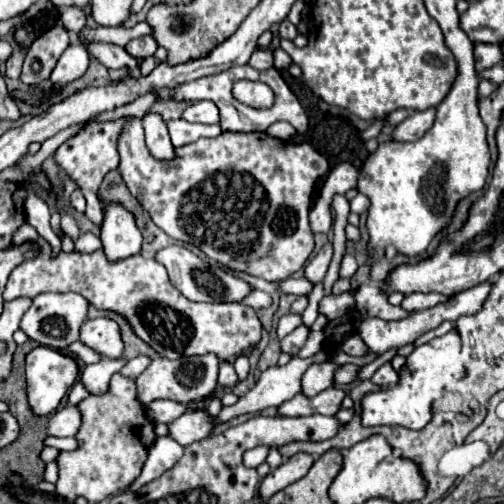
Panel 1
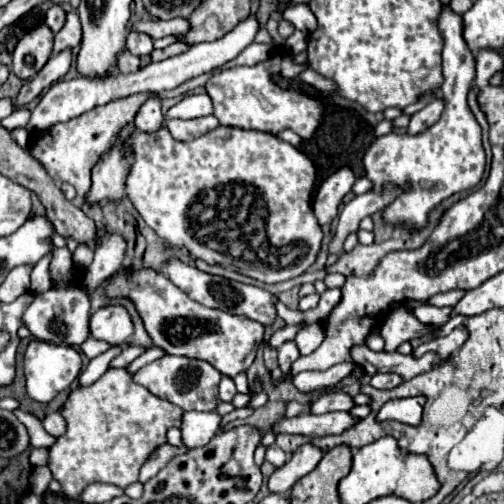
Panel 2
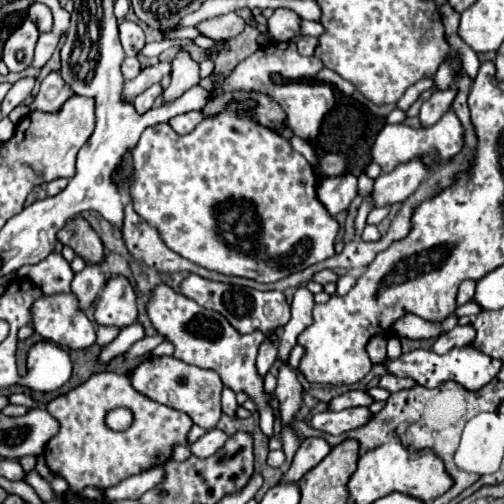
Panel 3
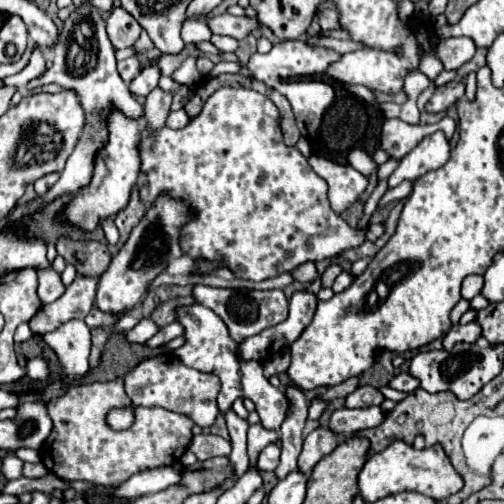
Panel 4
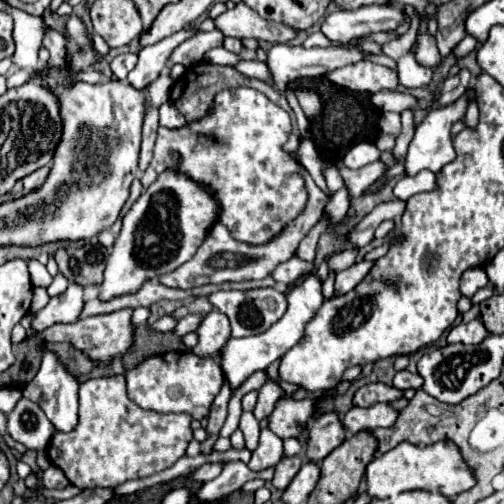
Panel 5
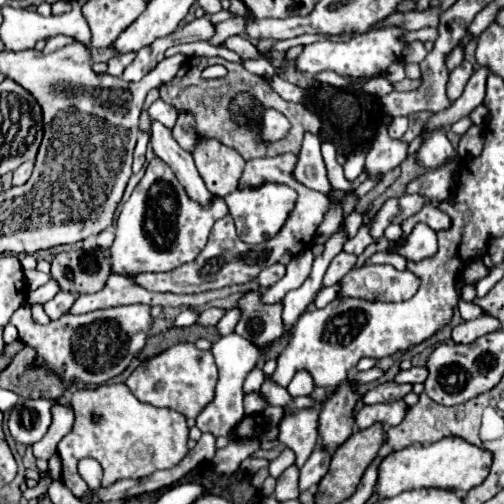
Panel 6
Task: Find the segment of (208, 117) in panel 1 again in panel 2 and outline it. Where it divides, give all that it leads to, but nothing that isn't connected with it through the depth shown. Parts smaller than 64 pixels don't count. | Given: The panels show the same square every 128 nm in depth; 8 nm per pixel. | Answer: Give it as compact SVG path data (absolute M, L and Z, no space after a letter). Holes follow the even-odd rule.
M206 92L202 94L188 94L180 104L172 106L166 114L166 118L200 118L200 116L208 116L212 114L212 100Z

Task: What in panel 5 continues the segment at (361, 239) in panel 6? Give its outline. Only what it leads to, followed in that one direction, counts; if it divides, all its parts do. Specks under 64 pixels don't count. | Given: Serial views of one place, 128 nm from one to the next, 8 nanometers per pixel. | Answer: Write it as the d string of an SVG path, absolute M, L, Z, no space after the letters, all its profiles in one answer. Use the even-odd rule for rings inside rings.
M350 248L350 250L344 250L344 252L338 252L334 254L330 260L328 260L328 270L330 272L340 272L344 268L350 268L354 262L356 262L356 248Z

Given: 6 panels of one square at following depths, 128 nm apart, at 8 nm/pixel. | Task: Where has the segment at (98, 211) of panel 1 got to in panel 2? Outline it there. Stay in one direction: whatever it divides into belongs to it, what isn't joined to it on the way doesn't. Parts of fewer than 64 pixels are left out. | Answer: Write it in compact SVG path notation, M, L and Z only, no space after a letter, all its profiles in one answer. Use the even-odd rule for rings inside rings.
M146 92L140 96L128 96L128 100L114 100L112 104L106 104L104 108L94 108L92 112L78 116L76 120L56 124L56 128L50 128L48 132L38 132L36 136L32 136L32 144L28 150L44 164L44 168L54 180L72 184L78 196L86 198L92 184L92 168L106 152L110 152L110 148L118 142L126 126L132 124L138 108L146 102L148 96L150 94Z

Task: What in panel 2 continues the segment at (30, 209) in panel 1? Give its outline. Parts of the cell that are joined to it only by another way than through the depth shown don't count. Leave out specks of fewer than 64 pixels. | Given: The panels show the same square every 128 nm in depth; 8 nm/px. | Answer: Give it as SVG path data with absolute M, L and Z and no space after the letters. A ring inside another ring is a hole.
M52 246L52 250L34 266L34 270L32 270L32 292L34 292L34 294L46 292L46 290L50 288L50 262L52 262L52 252L54 252L54 246Z

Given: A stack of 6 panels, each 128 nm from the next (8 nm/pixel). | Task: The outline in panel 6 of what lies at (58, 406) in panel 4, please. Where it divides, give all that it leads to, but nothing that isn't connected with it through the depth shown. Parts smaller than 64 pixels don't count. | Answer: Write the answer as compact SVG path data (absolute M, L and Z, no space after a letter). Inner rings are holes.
M100 384L96 388L80 388L72 394L72 408L76 414L76 424L68 436L64 436L58 444L58 456L62 460L62 482L64 486L84 502L92 502L88 496L88 486L78 474L78 462L82 458L96 458L104 468L102 486L114 484L118 478L146 478L156 470L174 468L186 454L188 454L188 432L186 432L186 418L180 412L168 408L156 408L150 404L140 404L136 396L128 390L126 384Z

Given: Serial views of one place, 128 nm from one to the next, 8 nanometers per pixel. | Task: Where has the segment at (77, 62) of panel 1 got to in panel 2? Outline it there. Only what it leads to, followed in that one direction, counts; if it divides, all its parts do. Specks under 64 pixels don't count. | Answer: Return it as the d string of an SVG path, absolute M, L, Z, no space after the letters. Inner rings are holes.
M70 48L54 54L48 60L48 64L30 82L24 82L24 88L18 94L16 106L24 106L24 104L32 102L36 96L40 96L44 90L48 90L54 82L60 82L72 68L72 62L74 62L74 54Z

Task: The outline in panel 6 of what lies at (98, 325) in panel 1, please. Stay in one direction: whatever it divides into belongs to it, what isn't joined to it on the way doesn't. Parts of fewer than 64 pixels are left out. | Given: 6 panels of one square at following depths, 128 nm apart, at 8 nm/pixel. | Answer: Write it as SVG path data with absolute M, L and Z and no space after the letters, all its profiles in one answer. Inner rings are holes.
M152 158L144 178L122 206L116 224L116 240L112 244L112 274L134 276L142 272L170 272L192 262L206 246L210 228L228 214L224 198L216 196L208 206L194 202L174 172L160 158Z

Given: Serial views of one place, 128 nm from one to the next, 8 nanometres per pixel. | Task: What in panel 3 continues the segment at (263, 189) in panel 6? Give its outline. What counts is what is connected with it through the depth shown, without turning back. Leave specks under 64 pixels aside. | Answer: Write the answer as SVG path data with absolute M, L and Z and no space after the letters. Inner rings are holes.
M252 100L232 104L230 110L204 120L186 136L176 134L170 124L146 128L132 152L128 192L140 218L152 224L164 244L180 256L226 276L242 276L270 284L334 256L338 224L320 200L316 200L316 178L308 160L304 160L284 136L254 122L246 112L248 102Z

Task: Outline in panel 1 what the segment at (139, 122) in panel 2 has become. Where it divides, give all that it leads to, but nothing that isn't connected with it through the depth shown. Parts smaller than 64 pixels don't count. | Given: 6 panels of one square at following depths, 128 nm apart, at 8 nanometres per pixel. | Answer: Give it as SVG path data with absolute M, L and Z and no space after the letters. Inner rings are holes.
M146 114L142 118L144 132L146 132L146 144L150 154L156 160L172 160L176 158L176 148L170 142L166 122L158 114Z

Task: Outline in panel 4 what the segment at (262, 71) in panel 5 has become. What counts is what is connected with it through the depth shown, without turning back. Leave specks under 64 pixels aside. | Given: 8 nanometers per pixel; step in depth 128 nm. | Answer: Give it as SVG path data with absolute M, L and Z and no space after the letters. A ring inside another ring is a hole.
M220 62L220 64L216 64L216 66L212 68L210 74L202 76L202 80L210 80L210 78L216 78L216 76L220 76L220 74L236 74L236 72L240 72L240 70L242 70L242 68L240 68L238 62Z

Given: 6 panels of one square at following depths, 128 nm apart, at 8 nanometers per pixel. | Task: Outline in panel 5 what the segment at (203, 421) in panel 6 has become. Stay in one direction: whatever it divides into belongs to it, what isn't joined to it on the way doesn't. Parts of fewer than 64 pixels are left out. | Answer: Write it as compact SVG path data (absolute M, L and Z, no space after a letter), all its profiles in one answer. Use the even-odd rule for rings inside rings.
M316 272L308 274L306 280L302 280L298 286L294 286L288 292L288 310L286 314L266 332L256 334L256 336L248 336L248 338L230 338L228 344L224 346L224 352L220 356L220 366L224 376L230 380L232 390L236 390L250 374L254 374L256 370L264 370L268 368L274 360L282 358L284 352L288 352L294 344L300 342L300 338L304 336L304 328L306 324L314 318L314 314L318 312L318 308L322 306L324 298L320 292L320 280L316 278Z

